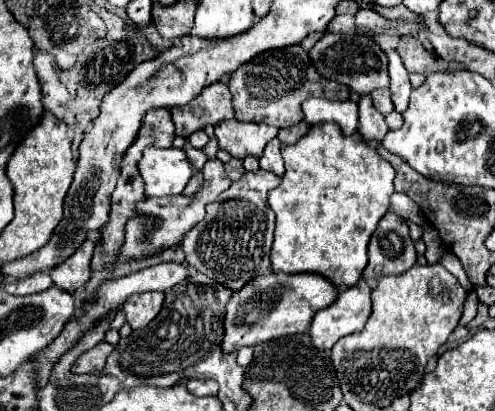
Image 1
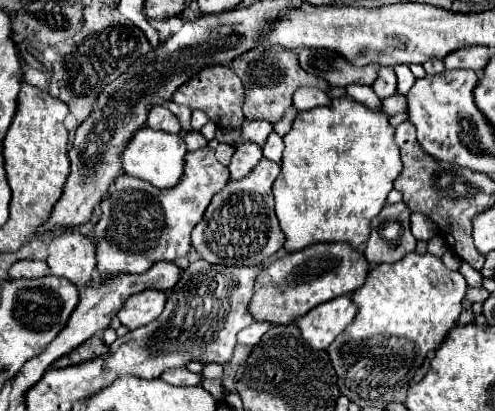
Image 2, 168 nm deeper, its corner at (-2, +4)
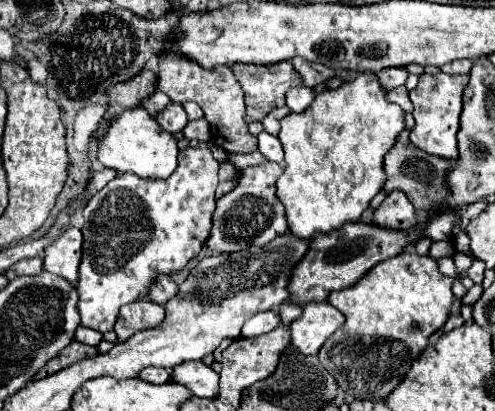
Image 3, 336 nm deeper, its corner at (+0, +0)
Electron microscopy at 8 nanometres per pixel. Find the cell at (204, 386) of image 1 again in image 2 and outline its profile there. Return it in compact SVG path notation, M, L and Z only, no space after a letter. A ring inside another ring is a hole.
M179 367L179 369L167 369L161 375L163 381L171 383L171 385L197 385L201 381L201 375L191 373L187 367Z

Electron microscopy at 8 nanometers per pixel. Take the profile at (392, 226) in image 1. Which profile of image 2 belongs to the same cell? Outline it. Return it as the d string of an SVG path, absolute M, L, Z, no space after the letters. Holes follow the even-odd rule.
M401 201L385 205L383 211L371 221L371 235L365 243L365 257L371 265L395 263L403 255L415 251L417 239L409 225L409 207Z

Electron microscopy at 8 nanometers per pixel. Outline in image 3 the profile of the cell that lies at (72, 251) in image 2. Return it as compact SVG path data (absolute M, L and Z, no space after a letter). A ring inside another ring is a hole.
M67 227L49 247L45 247L43 269L75 285L79 279L81 243L81 231L77 227Z

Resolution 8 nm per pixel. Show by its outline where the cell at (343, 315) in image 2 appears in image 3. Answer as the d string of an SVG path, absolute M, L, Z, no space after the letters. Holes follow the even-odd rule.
M309 303L303 307L303 315L291 323L291 343L303 355L317 355L325 339L329 339L341 325L345 317L331 303Z

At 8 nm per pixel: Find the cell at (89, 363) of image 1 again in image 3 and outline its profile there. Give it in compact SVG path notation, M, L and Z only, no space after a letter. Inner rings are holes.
M73 339L73 343L69 347L65 347L57 357L53 357L41 371L37 371L35 379L41 379L45 375L53 375L53 373L73 365L75 361L81 361L81 359L87 359L87 357L95 357L97 353L99 353L97 347L91 347L91 345L85 345L85 343Z

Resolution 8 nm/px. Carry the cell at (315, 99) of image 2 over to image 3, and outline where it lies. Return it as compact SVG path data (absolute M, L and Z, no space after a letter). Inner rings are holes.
M301 85L301 87L291 89L287 93L287 99L285 101L287 101L287 107L291 111L305 111L311 105L313 97L315 97L315 91L309 89L309 87L305 87L305 85Z

